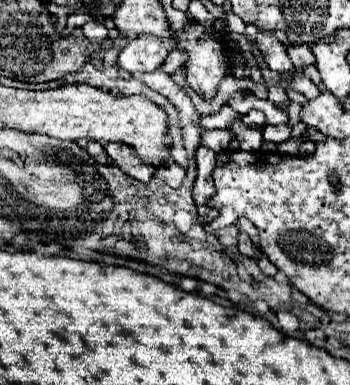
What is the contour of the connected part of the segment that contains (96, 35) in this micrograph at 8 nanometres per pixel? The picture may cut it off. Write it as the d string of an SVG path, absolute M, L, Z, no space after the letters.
M88 22L82 26L83 33L92 42L102 42L108 38L108 29L100 22Z

